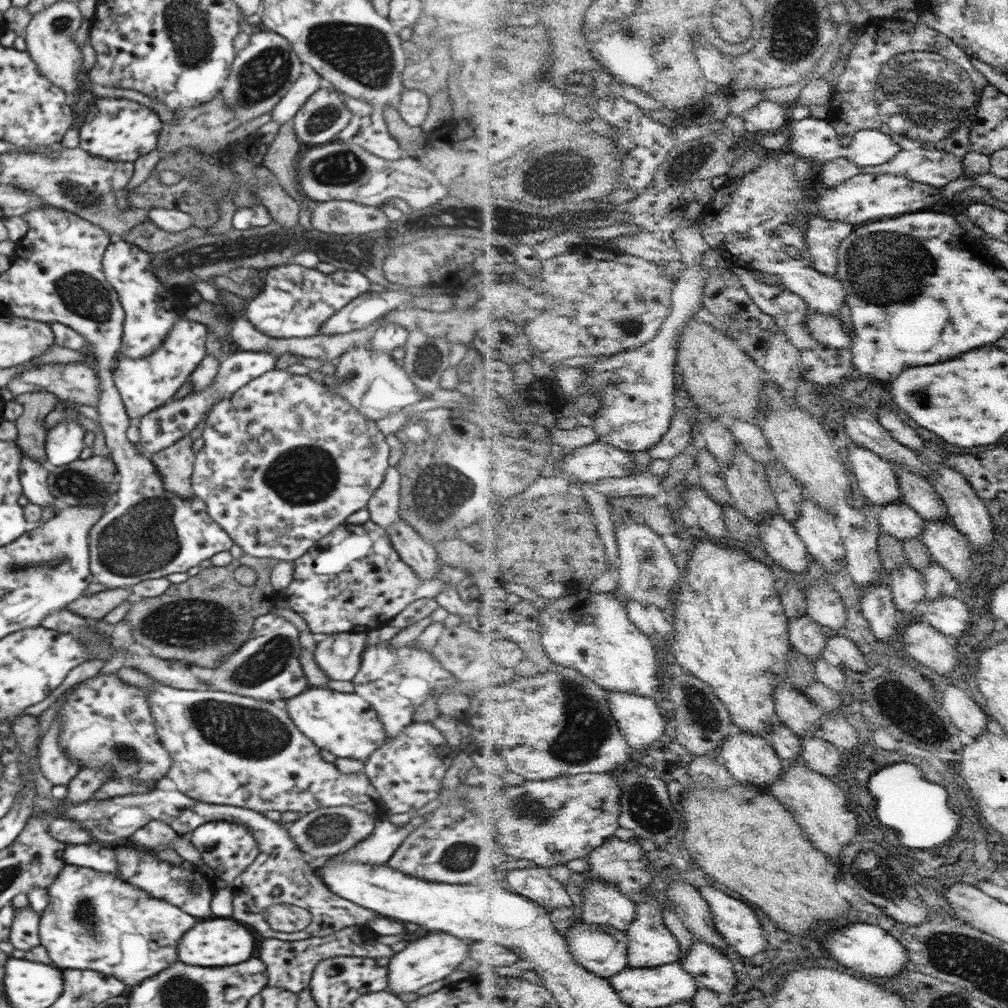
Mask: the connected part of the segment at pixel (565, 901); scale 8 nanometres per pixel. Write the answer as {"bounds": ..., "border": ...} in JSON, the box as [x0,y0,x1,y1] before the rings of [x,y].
{"bounds":[507,865,575,915],"border":[[[537,865],[532,868],[524,868],[524,870],[516,870],[515,866],[511,868],[514,868],[514,870],[509,870],[508,872],[510,872],[510,874],[507,874],[507,878],[510,876],[510,880],[508,880],[509,889],[537,900],[549,909],[553,915],[555,915],[558,908],[564,908],[564,906],[566,906],[566,908],[574,908],[575,900],[569,892],[568,884],[560,882],[558,878],[554,878],[550,873],[551,867]]]}

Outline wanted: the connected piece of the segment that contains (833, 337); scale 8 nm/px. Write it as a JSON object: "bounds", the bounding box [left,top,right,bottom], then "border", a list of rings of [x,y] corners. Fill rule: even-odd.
{"bounds":[807,311,856,348],"border":[[[812,311],[807,315],[807,326],[814,333],[816,340],[826,346],[834,346],[834,348],[853,348],[856,332],[853,329],[852,333],[846,333],[842,325],[844,324],[840,313],[835,316],[827,316]]]}

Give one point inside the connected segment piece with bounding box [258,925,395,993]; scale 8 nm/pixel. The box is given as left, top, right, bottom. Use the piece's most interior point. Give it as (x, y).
(290, 965)

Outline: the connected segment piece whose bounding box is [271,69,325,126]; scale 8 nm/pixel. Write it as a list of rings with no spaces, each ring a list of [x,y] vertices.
[[[310,70],[309,74],[301,74],[290,86],[290,90],[278,101],[271,111],[272,121],[278,121],[280,126],[288,122],[304,106],[304,103],[321,86],[325,85],[323,78]]]

